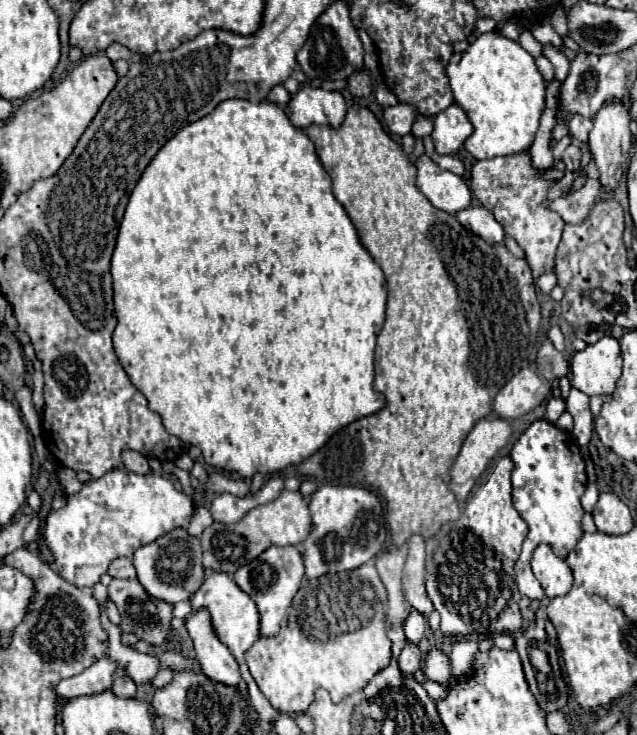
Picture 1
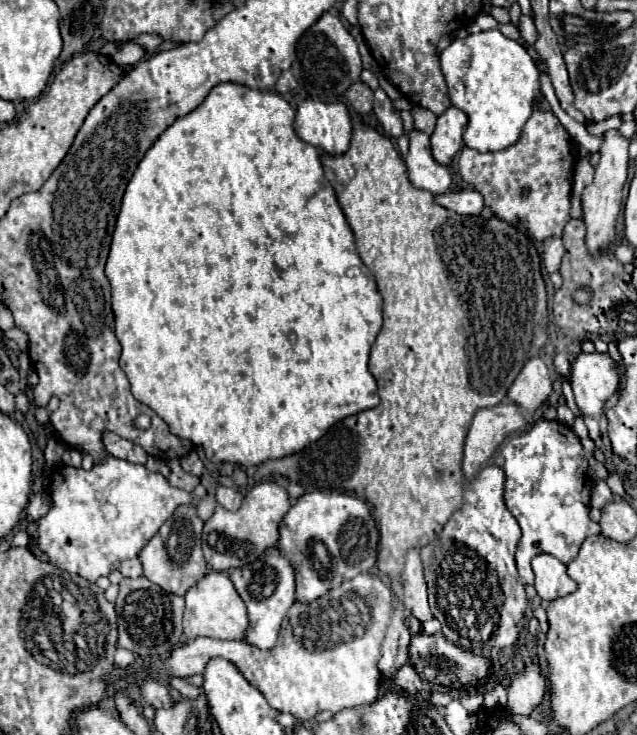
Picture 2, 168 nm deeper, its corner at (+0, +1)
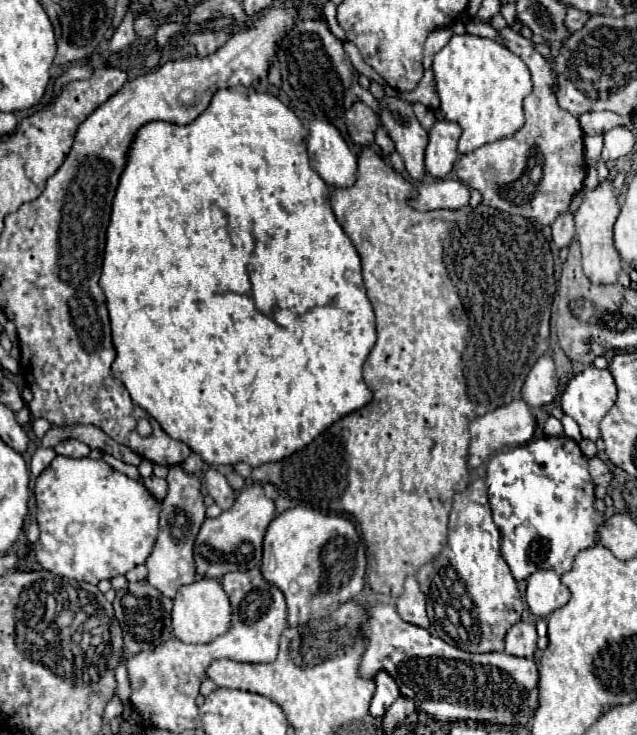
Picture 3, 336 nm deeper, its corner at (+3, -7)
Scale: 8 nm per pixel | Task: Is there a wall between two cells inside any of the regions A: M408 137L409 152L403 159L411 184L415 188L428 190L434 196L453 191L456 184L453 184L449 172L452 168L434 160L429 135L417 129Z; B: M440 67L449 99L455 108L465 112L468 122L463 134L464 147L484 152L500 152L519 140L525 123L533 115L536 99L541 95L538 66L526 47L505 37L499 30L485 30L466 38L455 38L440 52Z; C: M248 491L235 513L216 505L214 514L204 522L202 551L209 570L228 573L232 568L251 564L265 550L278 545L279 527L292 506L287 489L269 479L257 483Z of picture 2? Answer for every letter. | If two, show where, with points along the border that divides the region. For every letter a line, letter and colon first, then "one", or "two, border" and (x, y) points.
A: one
B: one
C: one

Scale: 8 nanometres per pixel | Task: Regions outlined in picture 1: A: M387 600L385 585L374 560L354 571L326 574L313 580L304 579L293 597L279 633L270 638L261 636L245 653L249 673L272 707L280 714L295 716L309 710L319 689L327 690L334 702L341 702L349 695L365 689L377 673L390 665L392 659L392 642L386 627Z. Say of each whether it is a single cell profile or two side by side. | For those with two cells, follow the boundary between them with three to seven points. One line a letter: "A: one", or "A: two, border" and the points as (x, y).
A: one

